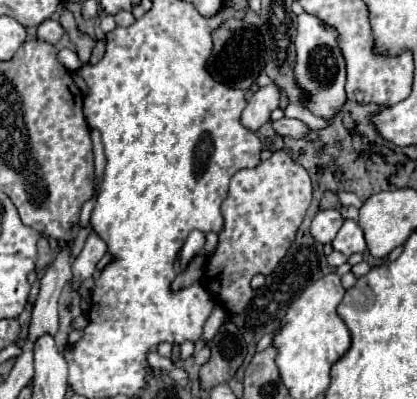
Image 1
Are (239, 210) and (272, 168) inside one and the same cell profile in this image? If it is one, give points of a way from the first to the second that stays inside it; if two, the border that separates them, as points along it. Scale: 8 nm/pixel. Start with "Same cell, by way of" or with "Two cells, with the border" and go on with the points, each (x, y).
Same cell, by way of (257, 194)

